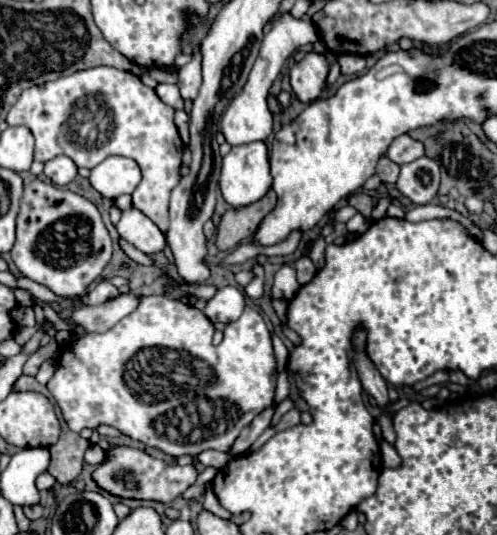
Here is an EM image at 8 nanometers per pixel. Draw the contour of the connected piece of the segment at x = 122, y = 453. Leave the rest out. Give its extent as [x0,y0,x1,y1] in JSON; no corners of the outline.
[93,446,199,502]

